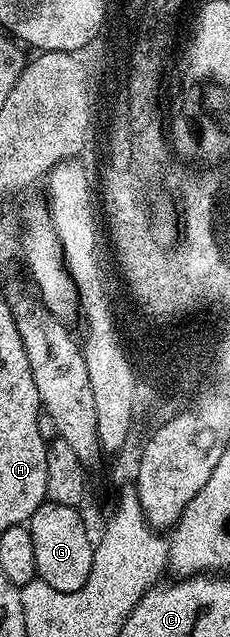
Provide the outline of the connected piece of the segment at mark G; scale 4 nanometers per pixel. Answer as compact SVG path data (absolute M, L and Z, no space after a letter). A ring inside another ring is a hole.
M46 500L26 524L34 540L36 578L50 588L58 588L58 592L78 592L90 576L94 538L88 535L88 526L79 513L77 507Z

